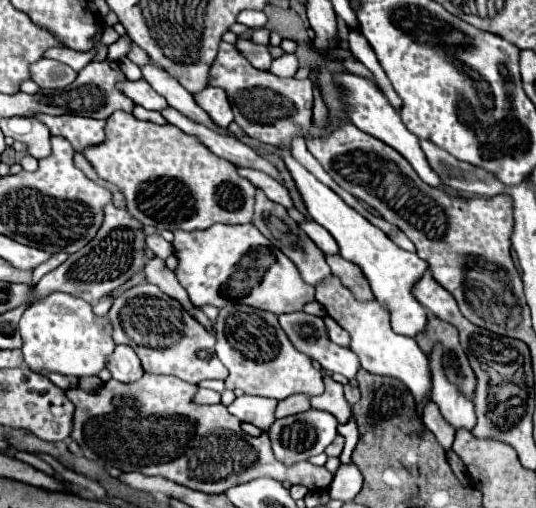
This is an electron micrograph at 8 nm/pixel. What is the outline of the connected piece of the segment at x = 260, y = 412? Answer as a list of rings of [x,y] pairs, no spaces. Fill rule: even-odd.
[[[242,395],[238,397],[228,411],[236,415],[240,421],[252,423],[262,431],[268,431],[270,425],[276,421],[274,411],[276,411],[278,401],[276,399],[266,399],[266,397],[254,397],[254,395]]]

